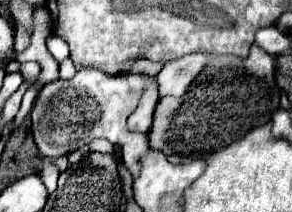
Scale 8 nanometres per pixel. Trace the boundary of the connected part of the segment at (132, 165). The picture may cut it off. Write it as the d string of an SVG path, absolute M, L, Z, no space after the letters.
M80 70L70 80L56 80L42 88L32 108L32 134L40 156L58 158L62 154L86 148L92 138L106 138L122 148L124 166L136 178L140 172L140 158L150 150L146 134L130 132L126 118L134 112L144 80L140 76L110 76L100 70Z

